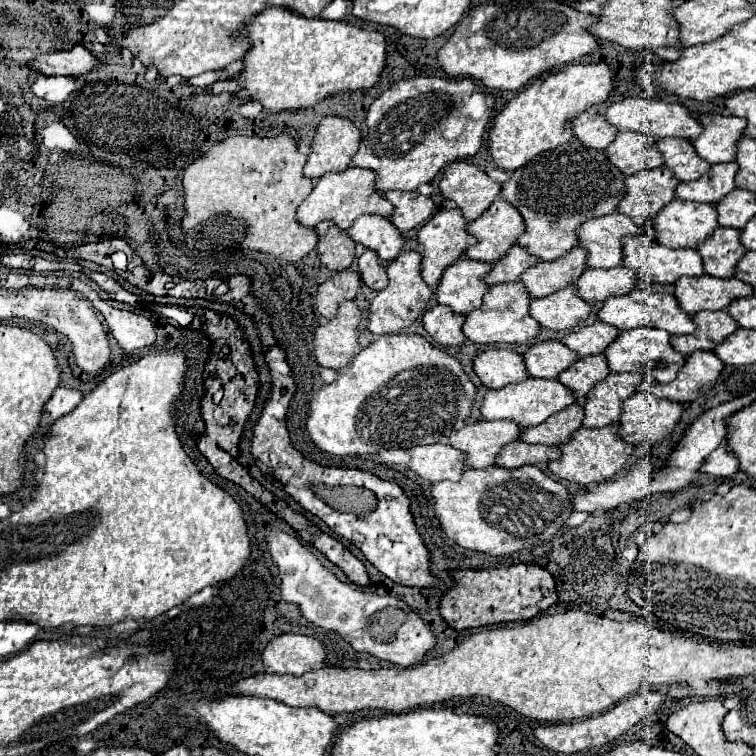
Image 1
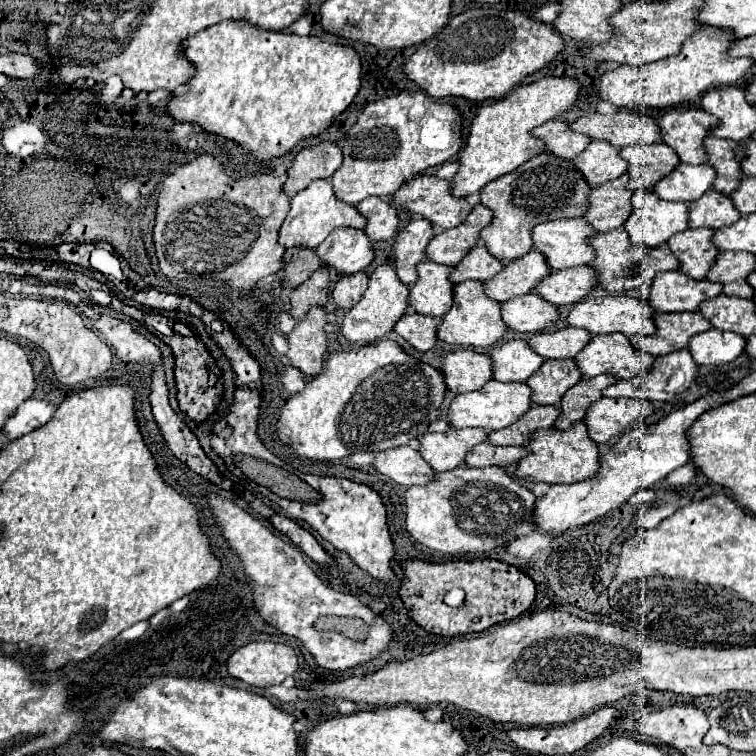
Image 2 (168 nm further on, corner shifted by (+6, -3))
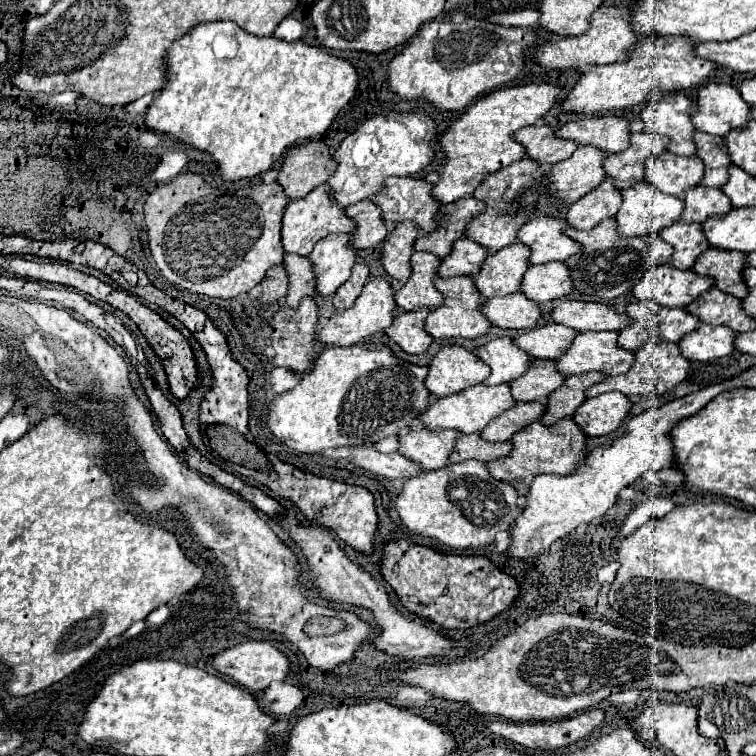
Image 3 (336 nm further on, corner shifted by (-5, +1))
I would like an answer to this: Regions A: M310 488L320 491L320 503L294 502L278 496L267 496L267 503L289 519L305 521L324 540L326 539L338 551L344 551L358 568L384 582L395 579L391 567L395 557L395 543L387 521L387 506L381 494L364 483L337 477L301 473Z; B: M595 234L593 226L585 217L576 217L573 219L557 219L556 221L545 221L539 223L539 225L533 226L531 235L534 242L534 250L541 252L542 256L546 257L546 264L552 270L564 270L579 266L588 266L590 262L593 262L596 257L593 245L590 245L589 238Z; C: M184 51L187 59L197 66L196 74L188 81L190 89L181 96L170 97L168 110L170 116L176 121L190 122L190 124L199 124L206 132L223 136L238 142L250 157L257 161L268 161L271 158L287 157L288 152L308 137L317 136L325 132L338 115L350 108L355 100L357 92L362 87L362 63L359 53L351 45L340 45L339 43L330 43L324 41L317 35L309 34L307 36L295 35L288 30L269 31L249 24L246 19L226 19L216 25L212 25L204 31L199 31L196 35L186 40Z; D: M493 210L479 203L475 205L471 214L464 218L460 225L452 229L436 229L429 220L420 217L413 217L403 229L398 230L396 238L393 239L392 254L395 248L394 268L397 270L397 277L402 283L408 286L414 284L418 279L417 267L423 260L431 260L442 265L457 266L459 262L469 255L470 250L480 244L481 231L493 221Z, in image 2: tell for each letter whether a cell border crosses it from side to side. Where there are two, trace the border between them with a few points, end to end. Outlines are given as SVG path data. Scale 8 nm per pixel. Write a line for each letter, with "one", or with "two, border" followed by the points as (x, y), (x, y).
A: one
B: one
C: one
D: two, border (437, 229), (426, 246), (425, 256), (428, 259)

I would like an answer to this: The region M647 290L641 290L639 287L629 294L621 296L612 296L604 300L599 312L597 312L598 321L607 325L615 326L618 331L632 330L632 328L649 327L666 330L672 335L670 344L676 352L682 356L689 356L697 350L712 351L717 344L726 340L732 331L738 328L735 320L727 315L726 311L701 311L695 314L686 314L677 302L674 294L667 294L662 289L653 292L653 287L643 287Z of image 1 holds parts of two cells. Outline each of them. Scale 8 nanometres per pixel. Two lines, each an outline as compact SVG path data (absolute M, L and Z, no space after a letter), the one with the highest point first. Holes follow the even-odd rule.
M639 287L629 294L621 296L612 296L604 300L599 312L597 312L598 321L607 325L615 326L618 331L632 330L632 328L649 327L666 330L672 336L680 336L695 332L696 325L691 321L691 315L686 314L677 302L674 294L667 294L662 289L653 292L653 287L643 287L647 290L641 290Z
M726 311L695 312L691 315L691 321L696 325L695 332L670 338L675 351L686 357L697 350L712 351L738 328Z

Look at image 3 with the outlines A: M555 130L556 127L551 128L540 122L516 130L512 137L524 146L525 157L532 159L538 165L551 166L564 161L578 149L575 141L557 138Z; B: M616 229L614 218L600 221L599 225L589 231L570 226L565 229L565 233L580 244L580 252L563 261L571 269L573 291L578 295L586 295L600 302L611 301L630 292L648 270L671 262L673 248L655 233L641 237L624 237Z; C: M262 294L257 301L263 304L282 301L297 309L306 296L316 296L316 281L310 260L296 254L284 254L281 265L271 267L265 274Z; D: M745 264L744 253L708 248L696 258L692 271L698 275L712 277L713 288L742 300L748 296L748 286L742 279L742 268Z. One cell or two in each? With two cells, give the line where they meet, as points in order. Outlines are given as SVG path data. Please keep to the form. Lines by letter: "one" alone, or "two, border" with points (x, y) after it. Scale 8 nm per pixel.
A: one
B: one
C: two, border (281, 265), (286, 276), (286, 293), (283, 301)
D: one

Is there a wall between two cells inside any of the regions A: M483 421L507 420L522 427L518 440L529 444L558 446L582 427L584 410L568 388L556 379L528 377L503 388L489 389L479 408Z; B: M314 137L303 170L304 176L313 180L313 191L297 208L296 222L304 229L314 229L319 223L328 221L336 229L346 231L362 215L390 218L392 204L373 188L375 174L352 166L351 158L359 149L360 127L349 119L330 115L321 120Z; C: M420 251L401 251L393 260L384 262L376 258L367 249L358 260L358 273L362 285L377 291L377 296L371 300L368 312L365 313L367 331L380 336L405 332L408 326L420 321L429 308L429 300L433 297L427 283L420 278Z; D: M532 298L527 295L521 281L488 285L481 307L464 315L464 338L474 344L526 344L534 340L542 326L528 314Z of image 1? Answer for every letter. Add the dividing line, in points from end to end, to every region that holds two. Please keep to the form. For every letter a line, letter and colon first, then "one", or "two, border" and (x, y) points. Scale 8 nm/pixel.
A: two, border (576, 403), (570, 403), (564, 408), (551, 413), (536, 425), (522, 428)
B: two, border (351, 165), (345, 169), (327, 171), (313, 180)
C: two, border (387, 262), (385, 265), (386, 286), (377, 292)
D: one

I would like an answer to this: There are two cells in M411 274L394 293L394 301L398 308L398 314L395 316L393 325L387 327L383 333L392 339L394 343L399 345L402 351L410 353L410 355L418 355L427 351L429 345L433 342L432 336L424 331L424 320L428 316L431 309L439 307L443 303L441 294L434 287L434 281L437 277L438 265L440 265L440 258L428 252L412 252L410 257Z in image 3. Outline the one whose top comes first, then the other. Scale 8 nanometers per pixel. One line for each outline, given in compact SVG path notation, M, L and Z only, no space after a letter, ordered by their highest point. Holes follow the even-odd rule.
M412 252L411 274L394 293L398 311L408 312L418 308L435 309L443 303L441 294L434 287L440 258L428 252Z
M418 308L414 311L398 311L393 325L387 327L383 333L399 345L402 351L410 355L418 355L427 351L433 342L432 336L424 331L424 320L429 310Z

